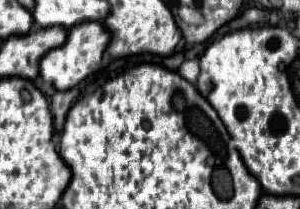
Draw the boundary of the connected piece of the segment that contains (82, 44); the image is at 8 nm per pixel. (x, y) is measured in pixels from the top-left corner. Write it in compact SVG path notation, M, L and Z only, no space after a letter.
M84 21L78 23L70 29L68 39L64 45L50 49L42 59L40 59L40 79L44 83L52 83L58 91L66 91L72 89L74 85L78 85L82 79L86 79L88 75L96 73L100 69L100 59L104 49L110 43L110 31L98 23L98 21Z

